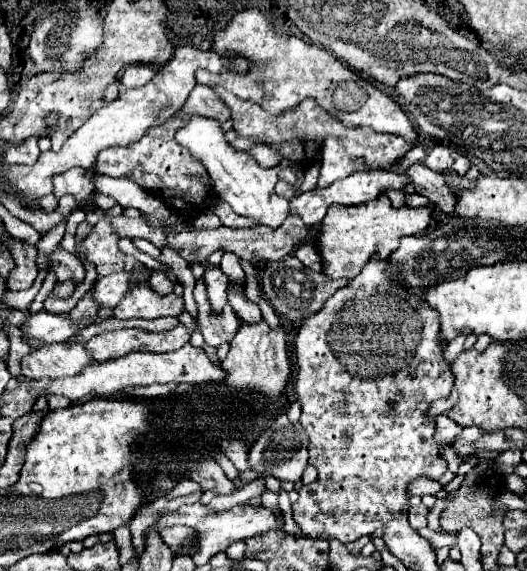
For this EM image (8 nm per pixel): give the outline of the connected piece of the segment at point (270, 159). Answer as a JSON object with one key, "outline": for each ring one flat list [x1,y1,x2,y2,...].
{"outline":[[257,145,257,147,253,147,249,153,251,153,253,157,257,157,257,163,261,163,263,167,265,167,265,165,273,167,273,165,279,165,279,161,281,161,281,155,279,155,277,151,273,151,271,147,267,147,267,145]]}

